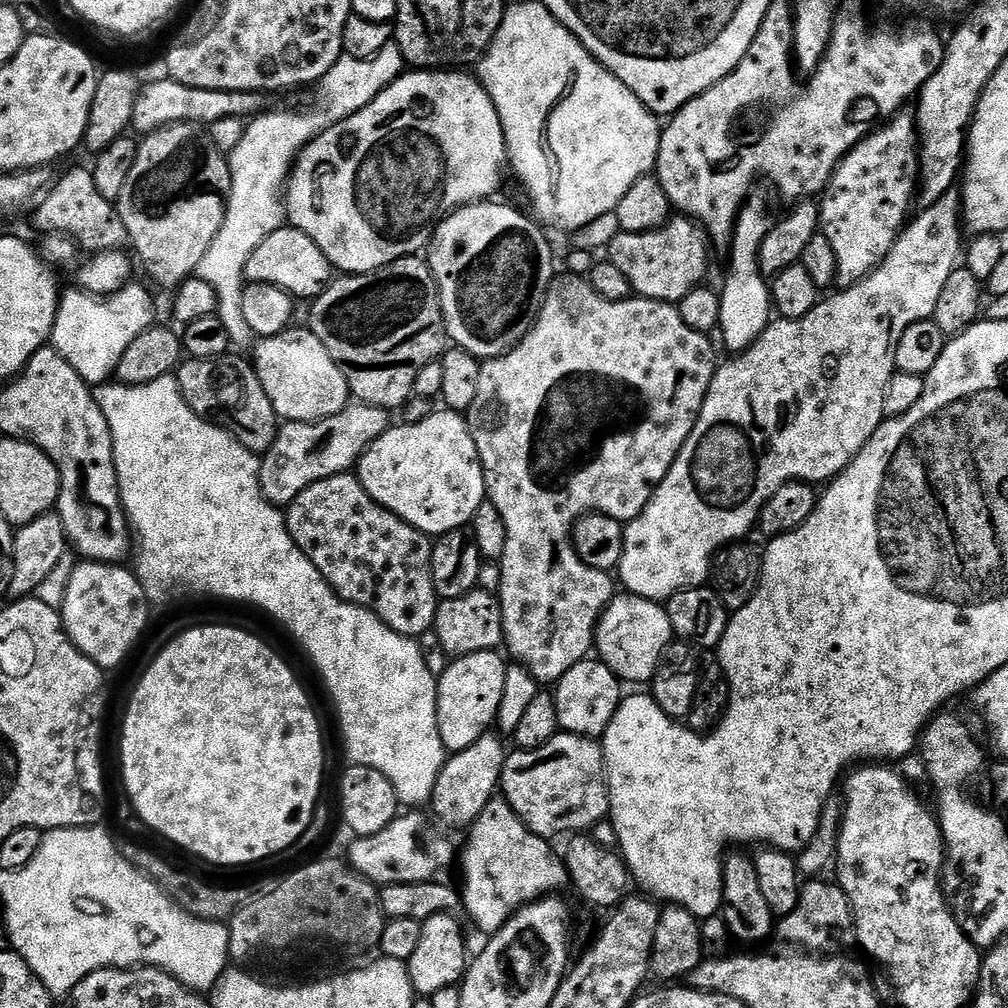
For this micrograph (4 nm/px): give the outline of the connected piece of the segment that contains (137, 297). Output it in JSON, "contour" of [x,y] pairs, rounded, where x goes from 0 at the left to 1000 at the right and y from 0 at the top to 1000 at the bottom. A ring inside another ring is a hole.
{"contour":[[[128,280],[107,294],[74,288],[59,295],[52,318],[51,344],[62,351],[65,360],[73,363],[73,367],[88,383],[110,378],[129,339],[133,339],[141,327],[156,320],[155,302],[150,292],[135,281]]]}

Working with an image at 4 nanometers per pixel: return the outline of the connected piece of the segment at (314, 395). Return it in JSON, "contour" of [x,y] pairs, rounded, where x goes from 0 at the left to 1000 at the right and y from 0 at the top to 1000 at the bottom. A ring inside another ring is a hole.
{"contour":[[[287,323],[275,333],[255,336],[249,346],[248,360],[279,418],[312,419],[327,415],[347,400],[343,371],[339,371],[327,347],[319,343],[319,335],[312,332],[309,324],[294,324]]]}

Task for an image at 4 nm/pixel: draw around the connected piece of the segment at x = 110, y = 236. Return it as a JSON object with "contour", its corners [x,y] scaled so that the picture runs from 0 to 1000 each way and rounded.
{"contour":[[[86,166],[69,168],[64,175],[58,176],[56,184],[51,187],[52,184],[35,203],[36,222],[41,226],[41,231],[70,234],[87,252],[113,250],[128,241],[127,229],[121,220],[119,209],[112,199],[97,192],[97,185]]]}

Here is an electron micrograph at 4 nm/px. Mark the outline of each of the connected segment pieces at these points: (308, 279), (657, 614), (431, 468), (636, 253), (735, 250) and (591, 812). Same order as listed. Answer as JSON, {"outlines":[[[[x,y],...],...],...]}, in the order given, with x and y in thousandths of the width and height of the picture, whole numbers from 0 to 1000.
{"outlines":[[[[283,224],[272,228],[258,243],[242,258],[241,277],[246,282],[267,282],[276,284],[291,296],[299,294],[303,300],[309,300],[318,294],[331,277],[329,261],[319,252],[315,240],[300,228]]],[[[611,589],[599,602],[599,608],[591,619],[590,646],[594,654],[611,670],[612,675],[642,680],[669,628],[665,621],[663,604],[658,598],[642,595],[626,589]]],[[[447,407],[430,408],[428,413],[411,422],[394,420],[376,433],[357,453],[355,471],[367,494],[397,516],[411,522],[426,534],[441,532],[451,524],[460,524],[467,517],[474,502],[482,499],[480,467],[464,426],[463,416]]],[[[668,213],[655,226],[644,230],[617,230],[615,229],[607,237],[601,247],[601,257],[609,260],[621,277],[625,280],[628,291],[640,298],[656,298],[662,302],[674,303],[685,288],[695,285],[699,281],[698,273],[702,270],[702,250],[704,251],[704,239],[701,230],[682,214]]],[[[749,196],[743,197],[734,207],[730,216],[730,226],[726,229],[726,240],[721,247],[722,271],[718,274],[718,286],[714,291],[714,320],[712,333],[718,336],[723,350],[733,351],[743,345],[762,326],[768,313],[766,291],[763,279],[754,267],[754,249],[760,232],[764,232],[768,213]]],[[[557,724],[542,740],[505,745],[500,751],[495,785],[510,808],[514,808],[530,827],[549,831],[559,825],[582,826],[604,809],[603,770],[599,767],[596,735]]]]}

